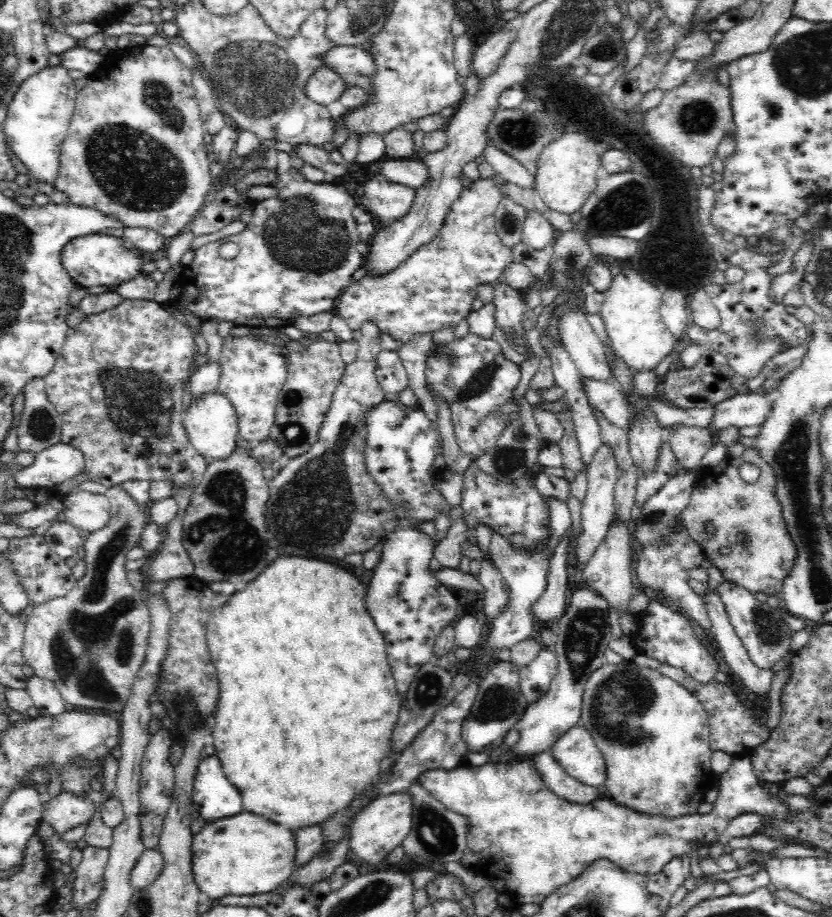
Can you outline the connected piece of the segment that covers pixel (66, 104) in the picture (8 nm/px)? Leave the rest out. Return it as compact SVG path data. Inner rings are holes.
M60 64L41 68L29 76L16 91L5 116L3 131L7 146L26 166L29 176L38 182L54 184L58 176L60 148L66 138L79 91L68 71Z

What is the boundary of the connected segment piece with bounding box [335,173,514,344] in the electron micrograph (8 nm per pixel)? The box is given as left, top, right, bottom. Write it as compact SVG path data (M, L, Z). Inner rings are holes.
M495 173L490 178L478 179L468 188L463 188L458 199L450 205L444 224L438 236L410 255L404 264L394 272L384 276L367 274L352 283L340 293L335 303L337 314L347 320L352 330L358 330L364 322L375 324L382 334L388 334L393 340L403 344L420 334L433 334L444 327L455 328L460 320L466 319L472 312L472 301L476 299L476 289L482 284L494 284L501 274L514 262L512 251L503 245L495 230L495 213L500 204L504 177Z

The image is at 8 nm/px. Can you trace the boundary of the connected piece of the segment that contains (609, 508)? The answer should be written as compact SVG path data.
M601 443L599 449L592 457L592 462L587 468L587 492L584 502L581 503L582 534L575 538L574 550L577 567L583 569L585 562L594 554L597 546L604 540L606 532L614 517L614 492L618 480L617 462L612 452L612 447Z

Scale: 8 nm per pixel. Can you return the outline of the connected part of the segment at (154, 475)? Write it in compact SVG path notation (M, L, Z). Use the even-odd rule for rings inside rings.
M124 299L110 310L98 314L85 315L83 321L74 328L67 330L66 343L56 359L52 370L43 378L47 399L54 405L62 419L60 441L66 445L74 446L84 455L85 467L83 472L89 480L102 484L107 489L119 486L130 480L148 480L150 483L157 480L168 480L174 483L174 492L184 489L199 480L206 470L208 460L196 452L194 445L190 443L183 425L182 394L184 387L189 382L194 367L194 357L197 354L197 346L192 331L188 326L172 317L163 305L152 300L128 300Z

